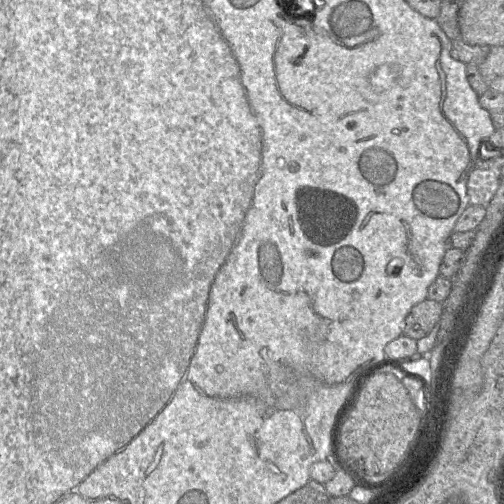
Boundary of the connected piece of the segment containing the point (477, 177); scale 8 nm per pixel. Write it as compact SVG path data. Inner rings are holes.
M473 168L467 178L470 204L487 207L499 187L499 181L499 170Z

